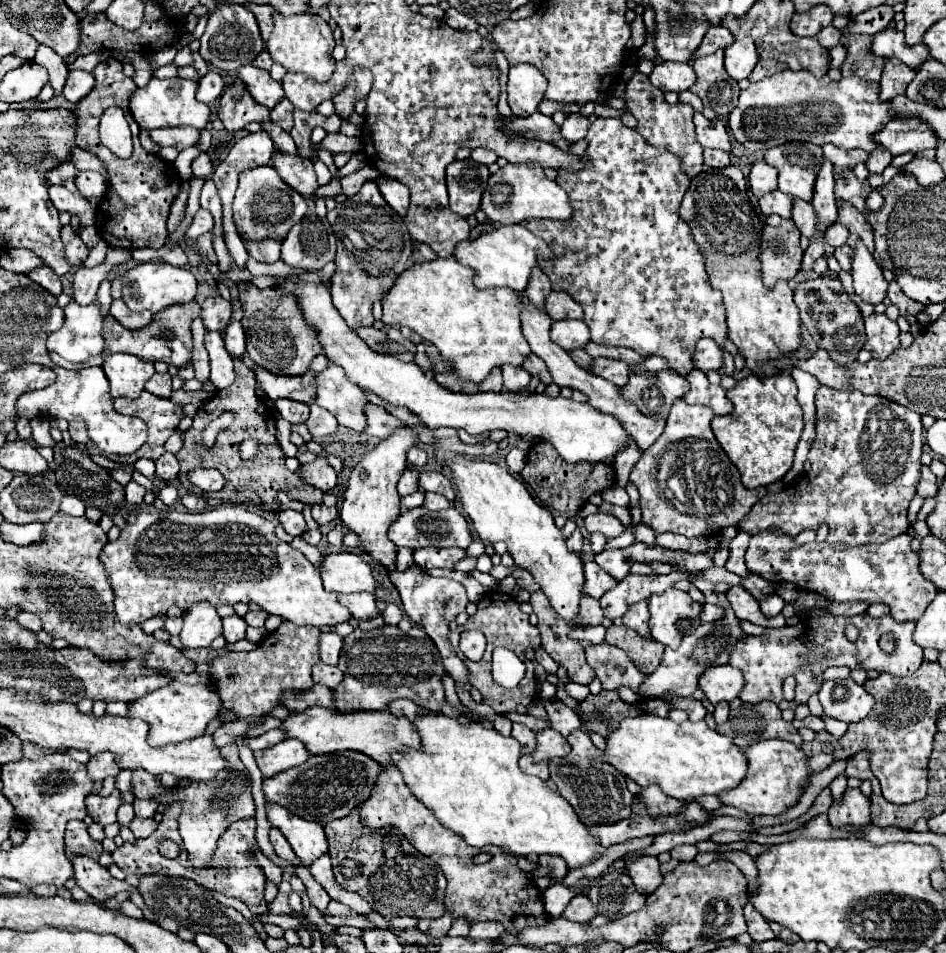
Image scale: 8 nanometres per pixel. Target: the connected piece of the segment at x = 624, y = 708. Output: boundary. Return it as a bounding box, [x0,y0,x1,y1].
[580,691,642,737]

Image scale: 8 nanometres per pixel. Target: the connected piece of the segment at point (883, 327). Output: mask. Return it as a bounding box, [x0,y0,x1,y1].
[864,315,900,359]

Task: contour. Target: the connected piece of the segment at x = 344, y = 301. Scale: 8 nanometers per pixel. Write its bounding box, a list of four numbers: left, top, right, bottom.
[328,181,412,329]

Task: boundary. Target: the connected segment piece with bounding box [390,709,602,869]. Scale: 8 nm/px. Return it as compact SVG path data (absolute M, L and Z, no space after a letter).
M420 709L412 725L420 735L422 749L390 751L392 763L402 773L412 795L420 799L420 803L424 803L444 827L462 837L470 847L496 845L522 857L530 853L560 855L570 869L588 865L600 855L600 843L596 843L596 839L588 835L590 829L584 827L580 819L576 819L570 803L554 793L542 779L520 771L520 743L516 743L516 739L504 737L494 727L484 727L474 721L460 723L458 719L446 717L442 711L430 713L426 709Z

